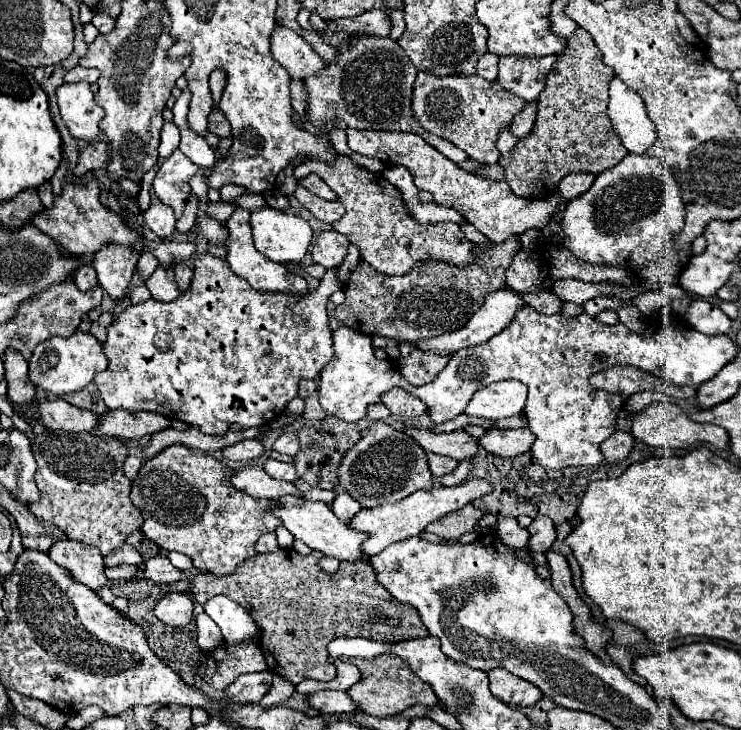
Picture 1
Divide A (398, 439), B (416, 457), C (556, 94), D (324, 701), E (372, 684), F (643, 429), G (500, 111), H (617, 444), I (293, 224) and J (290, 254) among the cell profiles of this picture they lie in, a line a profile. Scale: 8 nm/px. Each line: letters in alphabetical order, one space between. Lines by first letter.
A B
C
D
E
F
G
H
I J

